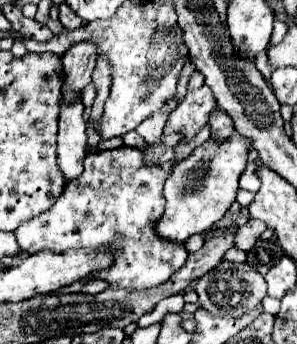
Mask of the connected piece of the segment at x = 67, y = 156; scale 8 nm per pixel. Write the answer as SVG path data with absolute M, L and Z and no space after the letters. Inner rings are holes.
M80 97L72 105L60 105L60 133L58 133L58 165L68 185L84 171L86 157L86 121L82 119L84 105Z

